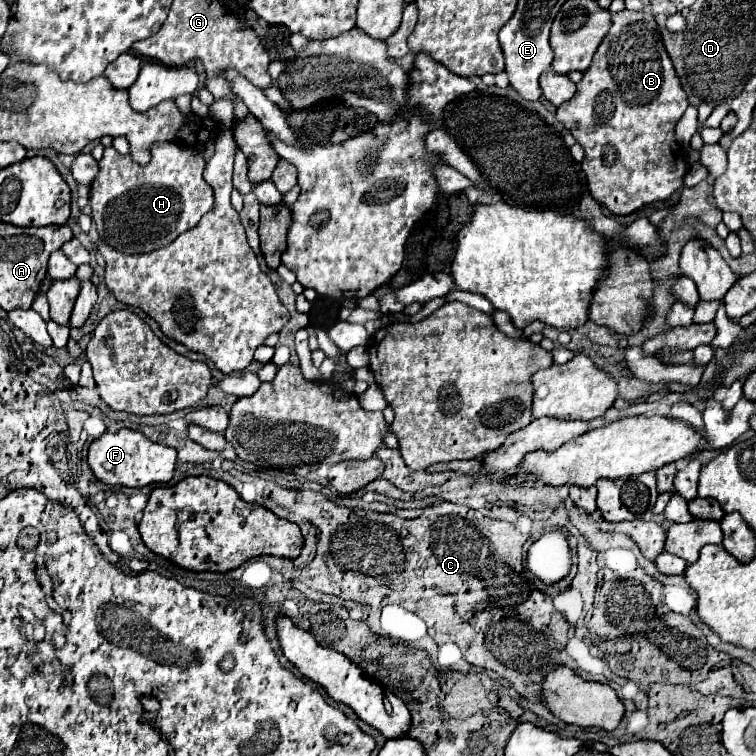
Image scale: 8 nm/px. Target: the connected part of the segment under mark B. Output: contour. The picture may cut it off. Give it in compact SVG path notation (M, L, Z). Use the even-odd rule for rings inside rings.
M624 9L624 11L612 15L612 29L608 31L608 35L604 37L604 41L600 43L600 47L598 47L598 51L596 51L596 55L594 55L592 65L582 73L582 79L580 79L580 83L578 83L576 87L578 87L578 91L576 91L574 99L568 101L568 103L564 103L564 105L560 105L558 111L556 111L556 117L558 117L558 121L574 135L574 139L576 139L576 141L582 145L582 149L584 149L586 155L584 155L584 159L582 159L582 171L584 171L584 175L586 175L590 195L592 195L600 205L608 207L614 215L630 215L630 213L642 209L644 205L650 205L650 203L656 203L656 201L664 201L664 199L668 199L674 191L682 189L682 185L684 185L684 175L688 173L688 163L686 163L686 157L684 157L684 153L682 153L682 147L680 147L678 141L676 141L674 125L676 125L676 121L684 115L684 111L686 111L686 107L688 107L688 97L686 97L686 93L684 93L684 89L682 89L682 85L680 85L680 79L678 79L678 75L676 75L676 71L674 71L672 61L670 61L670 57L668 57L668 53L666 53L666 49L664 49L664 43L662 43L658 25L656 25L656 21L654 21L654 17L652 17L652 13L650 13L648 9L644 9L644 11L628 11L628 9ZM590 125L596 125L596 131L590 131Z

